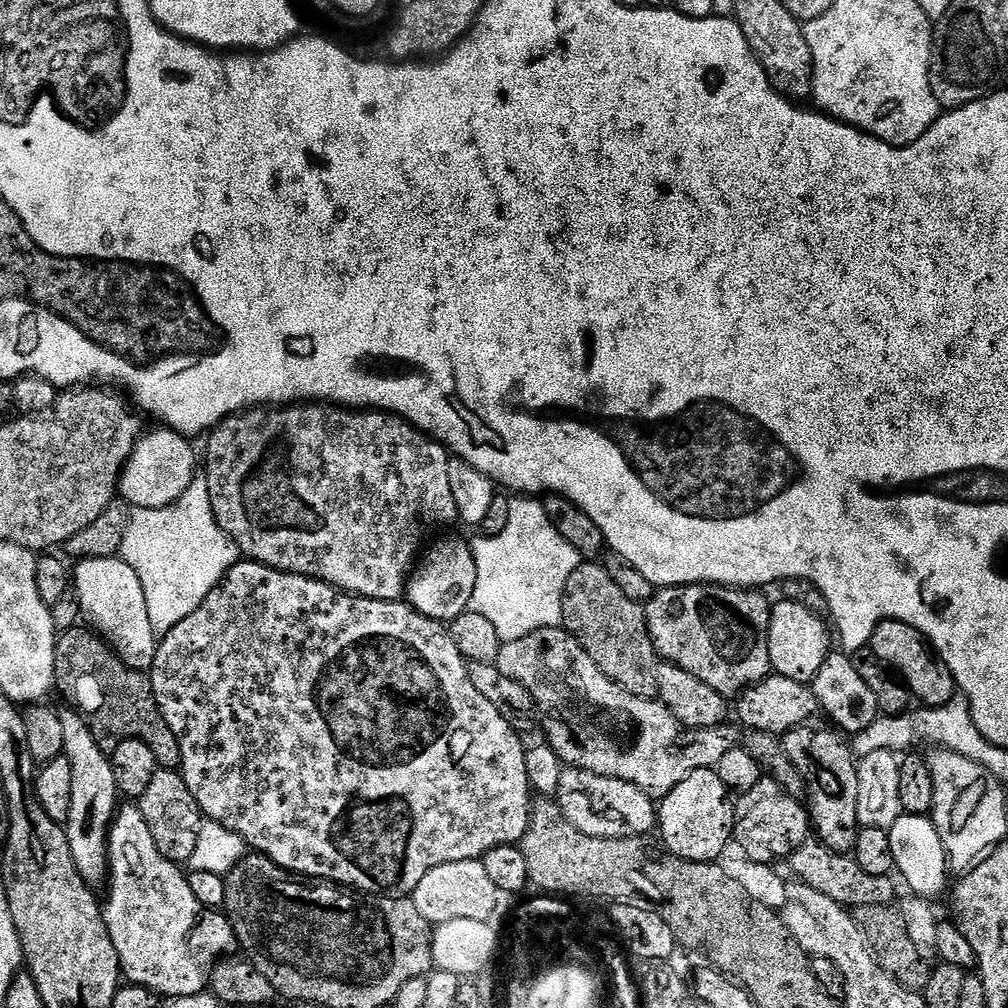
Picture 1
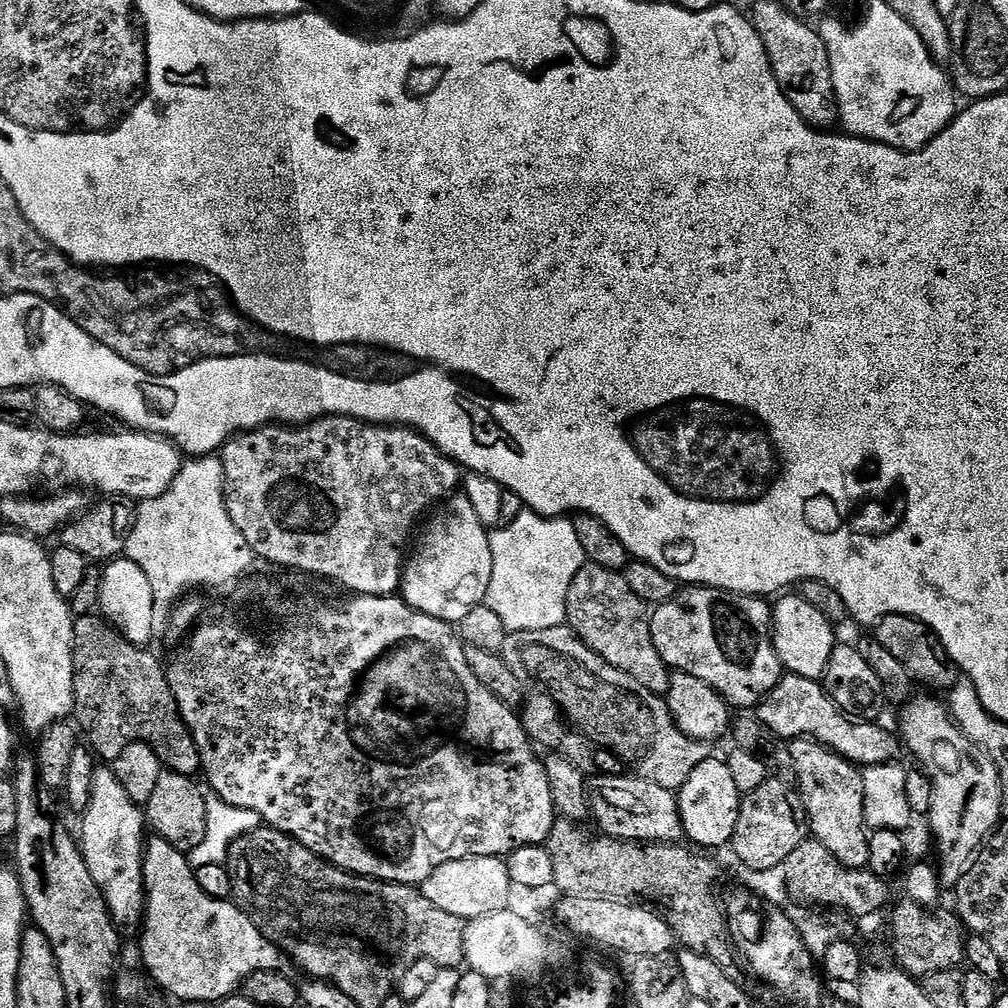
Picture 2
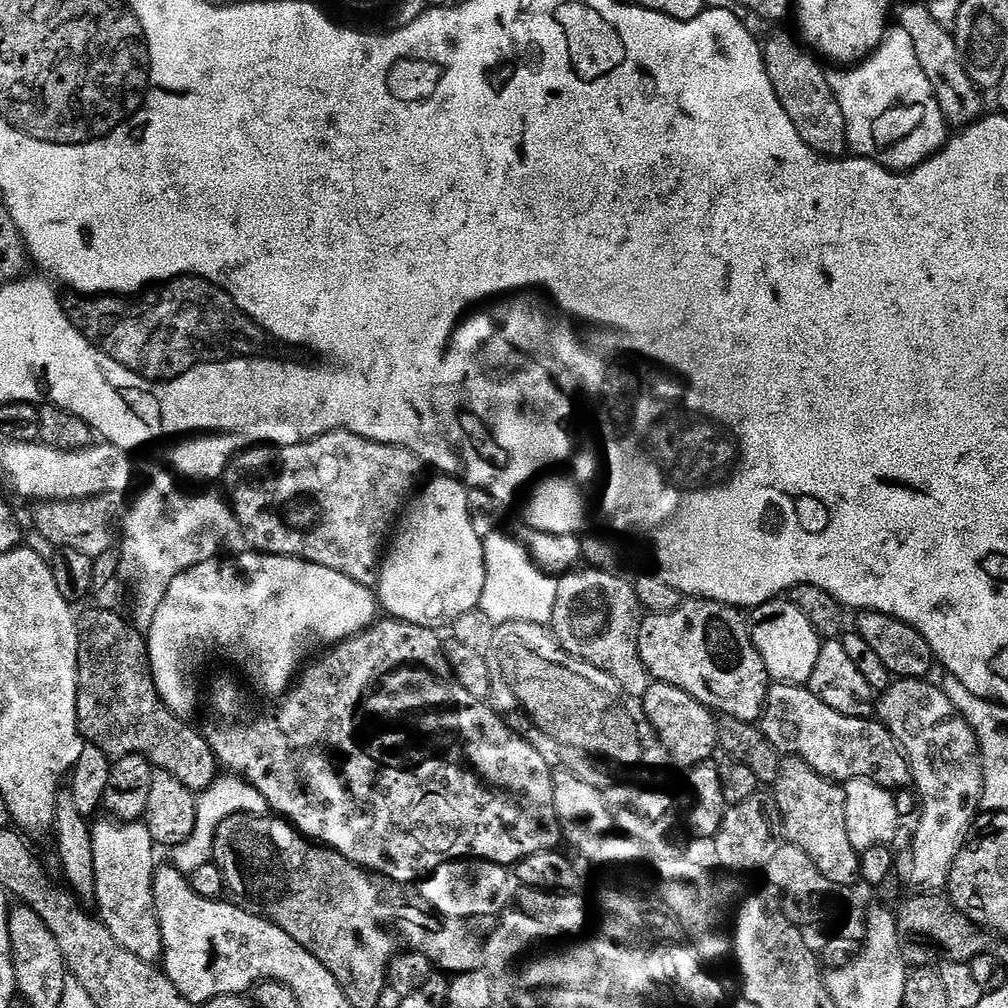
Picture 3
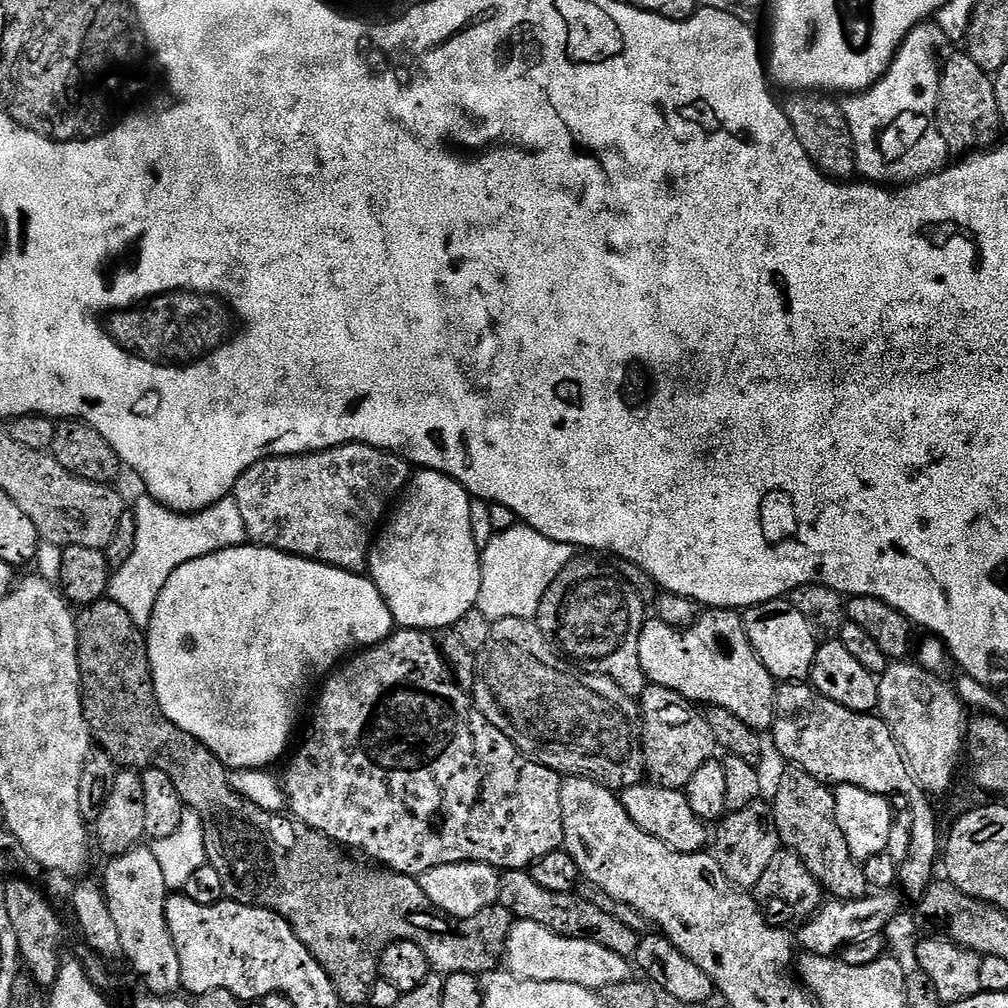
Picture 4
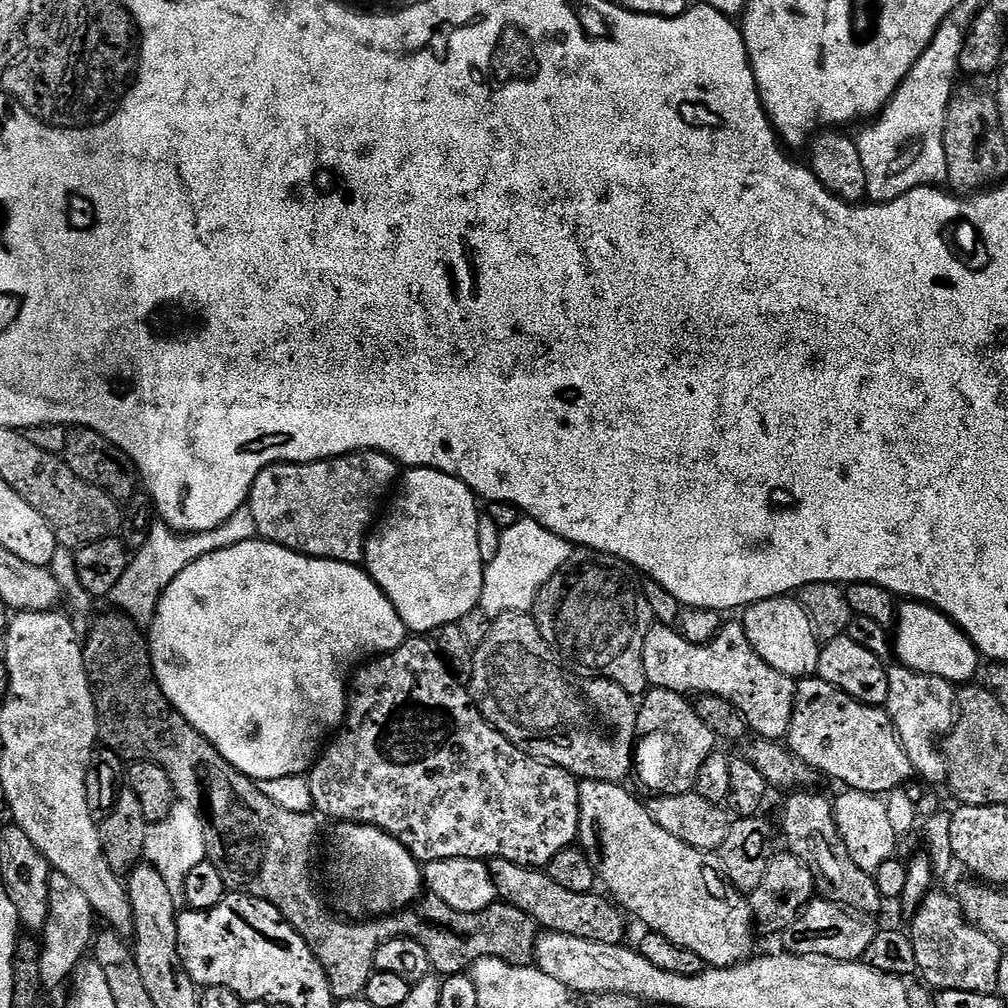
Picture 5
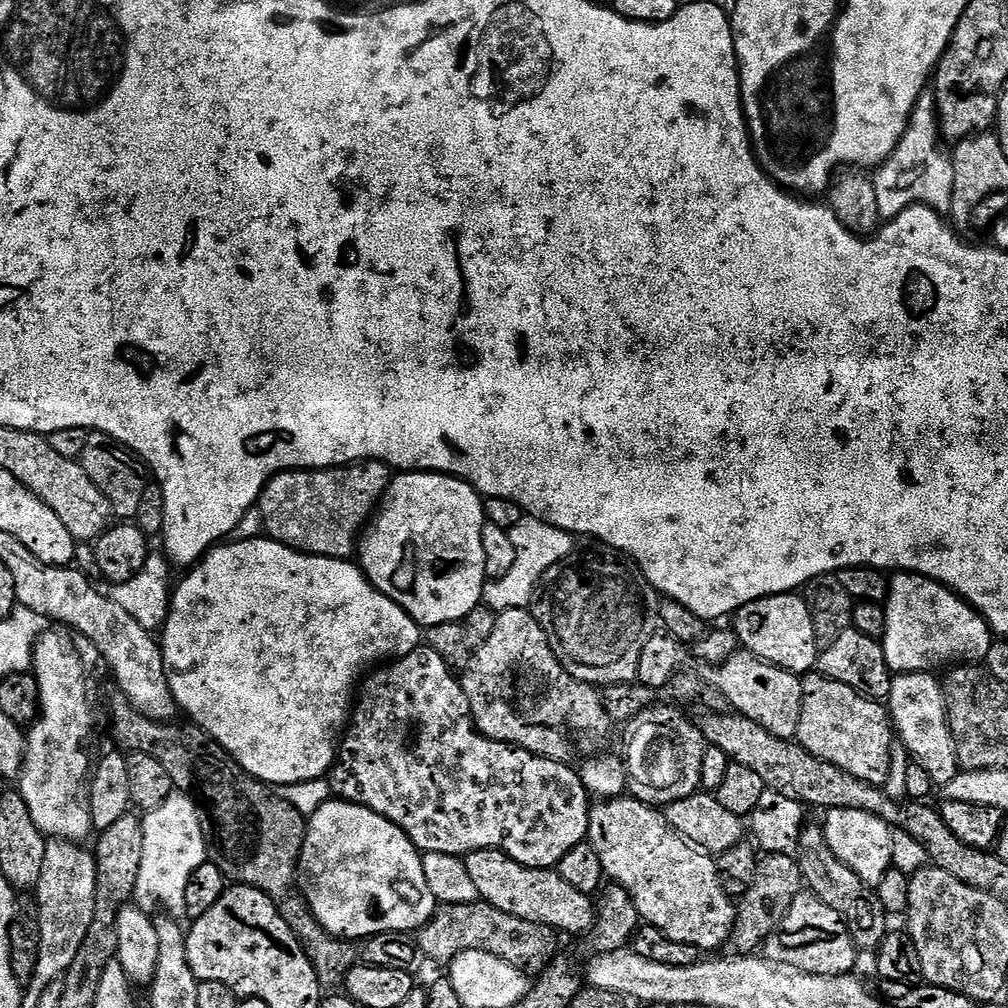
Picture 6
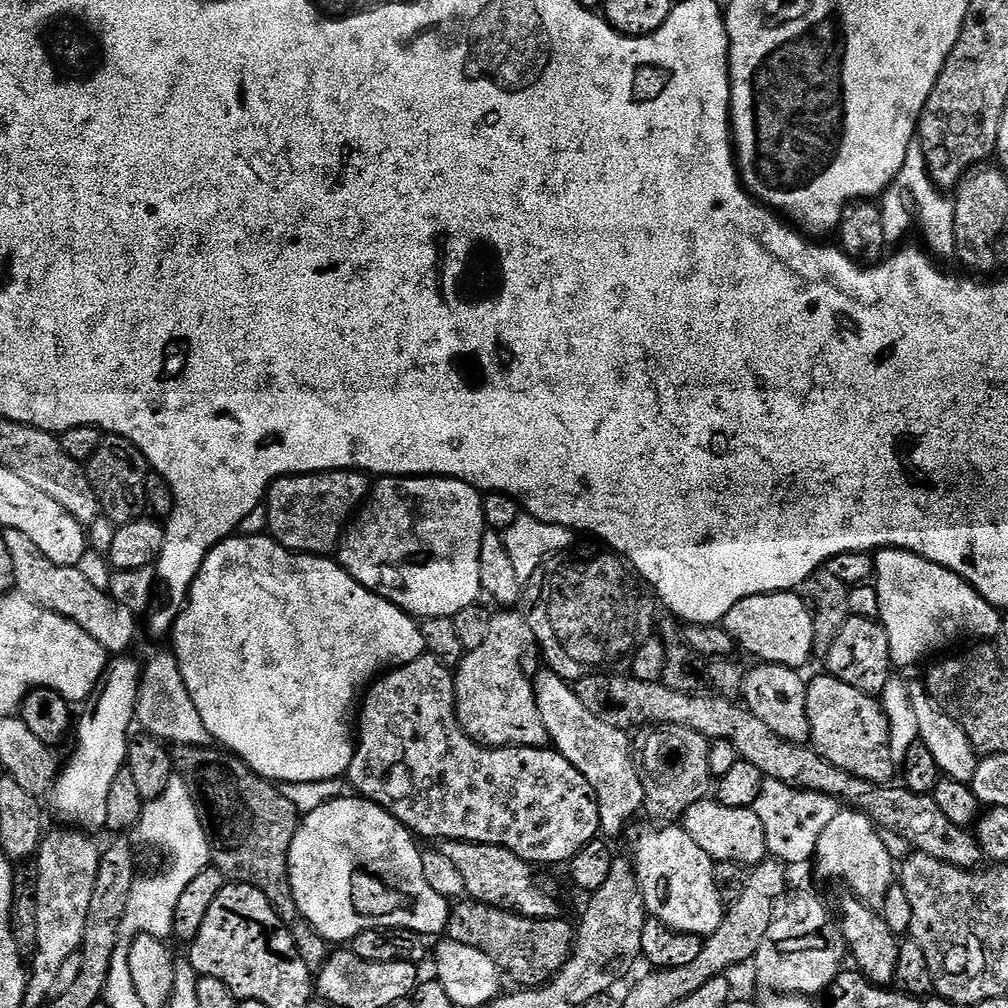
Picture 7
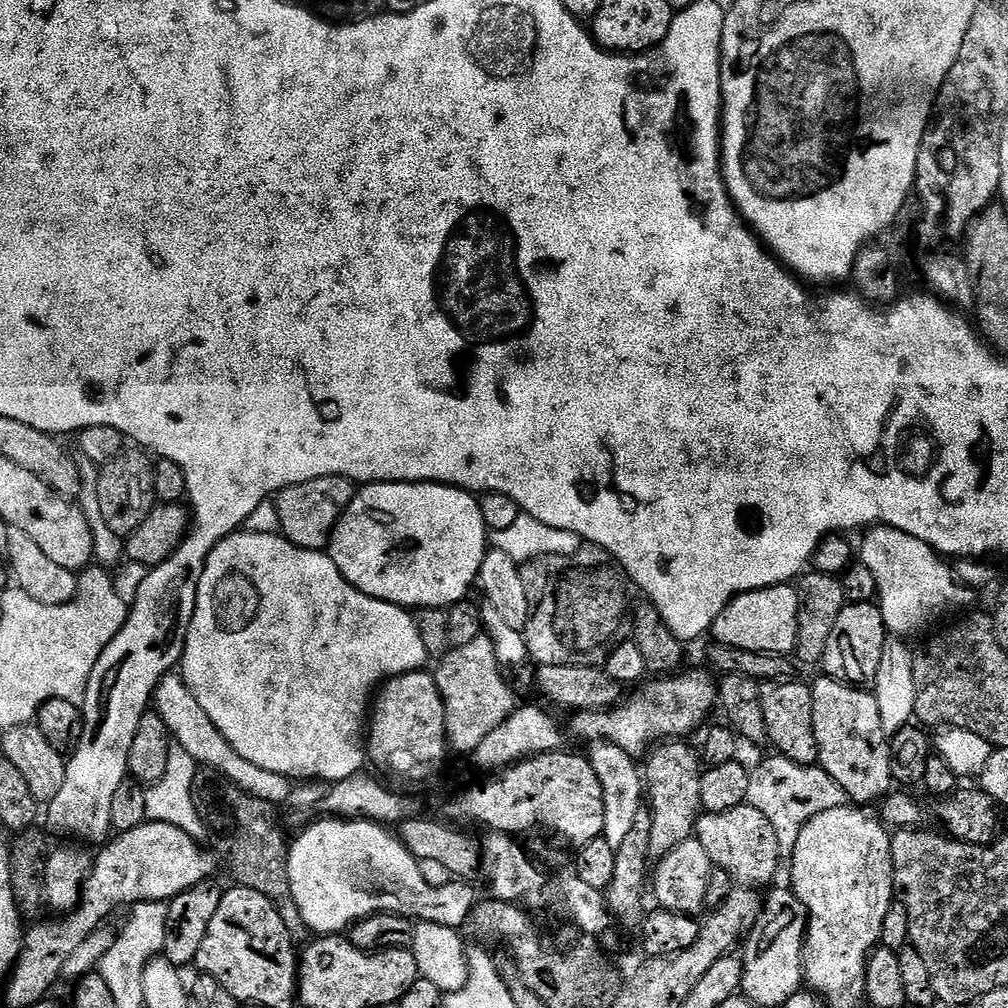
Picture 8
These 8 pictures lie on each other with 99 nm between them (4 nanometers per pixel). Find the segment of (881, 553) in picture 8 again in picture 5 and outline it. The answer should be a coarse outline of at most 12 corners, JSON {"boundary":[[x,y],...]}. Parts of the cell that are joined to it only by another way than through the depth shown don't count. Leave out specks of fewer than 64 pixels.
{"boundary":[[923,602],[899,605],[894,656],[955,686],[982,657],[972,639]]}

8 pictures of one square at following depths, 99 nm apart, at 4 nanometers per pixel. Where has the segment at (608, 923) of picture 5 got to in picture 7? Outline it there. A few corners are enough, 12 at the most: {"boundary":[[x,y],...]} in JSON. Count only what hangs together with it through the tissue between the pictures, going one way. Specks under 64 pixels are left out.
{"boundary":[[446,840],[471,899],[535,920],[561,915],[510,849]]}

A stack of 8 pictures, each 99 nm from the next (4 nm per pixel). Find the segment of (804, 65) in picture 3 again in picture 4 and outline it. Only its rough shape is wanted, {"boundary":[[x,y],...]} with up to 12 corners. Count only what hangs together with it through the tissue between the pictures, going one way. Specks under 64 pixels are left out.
{"boundary":[[792,94],[783,109],[802,150],[829,177],[851,177],[843,107]]}

